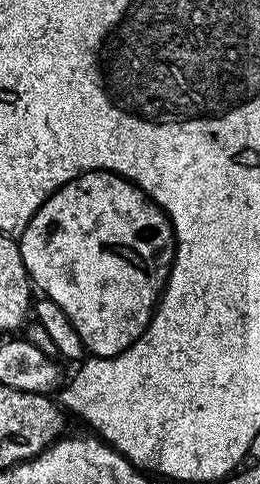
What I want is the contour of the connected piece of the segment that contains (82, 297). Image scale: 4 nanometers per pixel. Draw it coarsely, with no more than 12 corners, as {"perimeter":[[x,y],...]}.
{"perimeter":[[87,171],[17,242],[84,348],[145,333],[175,261],[136,183]]}

